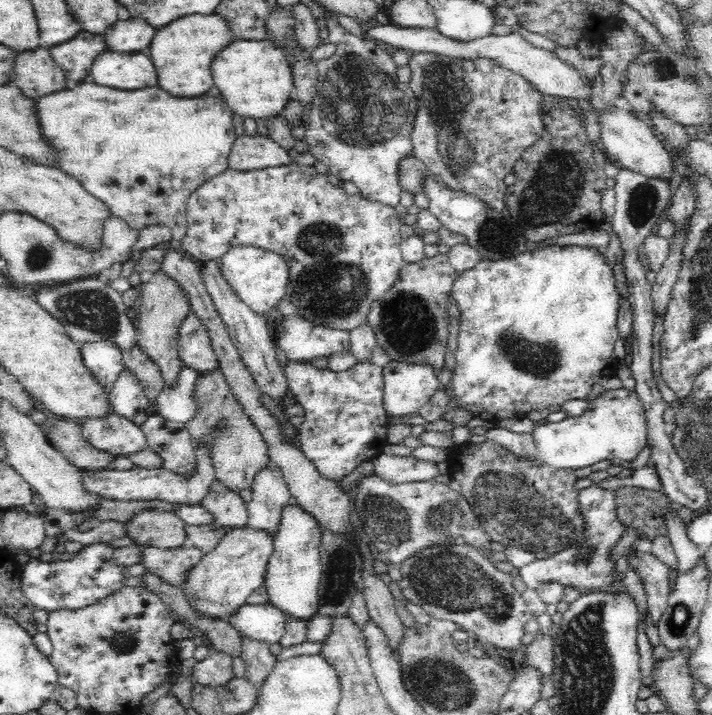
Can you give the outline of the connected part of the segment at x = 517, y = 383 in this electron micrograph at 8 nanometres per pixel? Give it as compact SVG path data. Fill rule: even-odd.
M551 245L538 247L534 250L517 253L516 256L505 257L504 260L482 259L474 268L469 268L459 273L452 286L452 296L458 302L462 312L460 324L460 344L455 350L455 362L458 362L454 378L452 378L452 392L460 398L462 409L470 411L472 416L483 418L487 421L502 420L502 418L518 418L530 413L532 408L548 408L552 404L564 404L566 400L582 400L592 392L592 386L600 382L602 376L614 374L618 366L618 359L614 358L614 342L619 338L618 333L618 308L620 308L620 294L616 288L616 278L612 266L608 265L604 253L596 248L578 245Z

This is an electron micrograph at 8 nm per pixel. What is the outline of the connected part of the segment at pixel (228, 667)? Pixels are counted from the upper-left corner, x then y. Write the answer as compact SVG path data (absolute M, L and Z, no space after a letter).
M211 648L208 656L194 665L192 676L204 687L223 687L235 678L232 655Z

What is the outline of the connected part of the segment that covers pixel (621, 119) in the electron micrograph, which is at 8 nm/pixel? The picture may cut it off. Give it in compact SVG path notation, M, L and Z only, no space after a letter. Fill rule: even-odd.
M613 106L612 110L602 111L600 122L602 122L600 140L604 142L606 154L612 160L616 160L622 166L622 169L643 174L648 178L672 180L672 176L674 176L672 154L666 150L664 143L658 139L658 134L654 132L647 119Z

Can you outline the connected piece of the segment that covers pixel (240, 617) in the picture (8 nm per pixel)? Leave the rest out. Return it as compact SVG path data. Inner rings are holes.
M246 604L231 618L230 624L240 636L252 639L253 642L279 642L286 630L288 618L278 608L267 604Z

